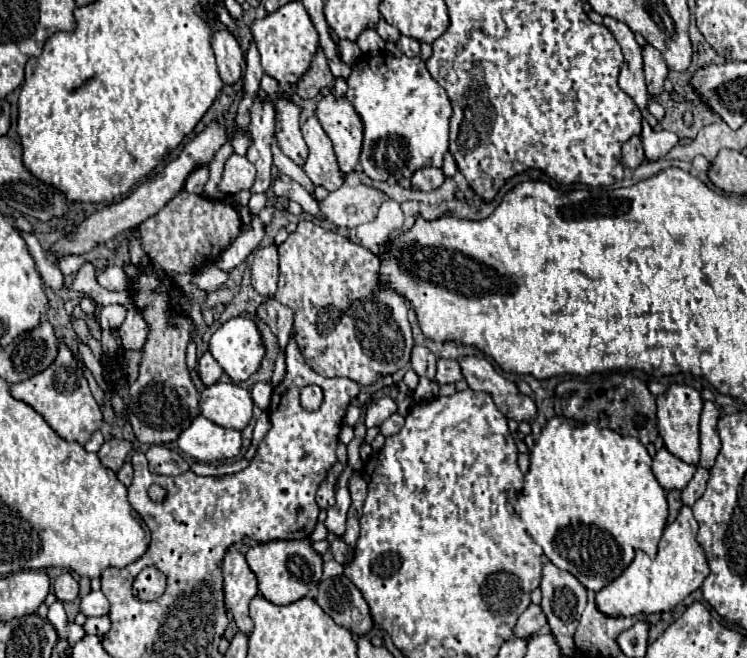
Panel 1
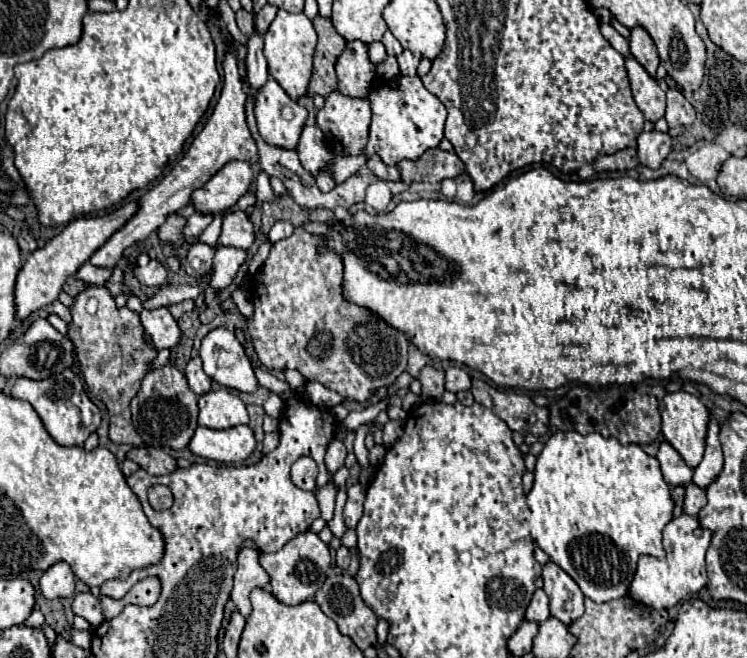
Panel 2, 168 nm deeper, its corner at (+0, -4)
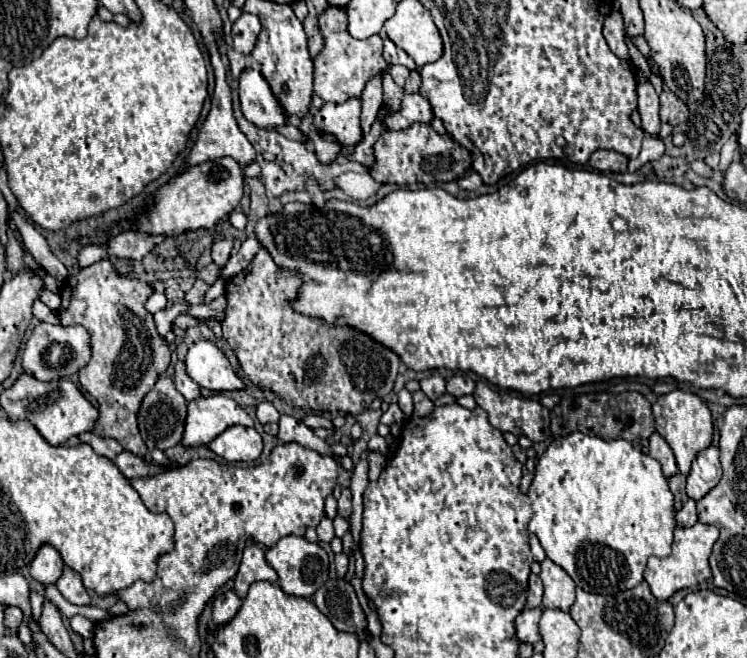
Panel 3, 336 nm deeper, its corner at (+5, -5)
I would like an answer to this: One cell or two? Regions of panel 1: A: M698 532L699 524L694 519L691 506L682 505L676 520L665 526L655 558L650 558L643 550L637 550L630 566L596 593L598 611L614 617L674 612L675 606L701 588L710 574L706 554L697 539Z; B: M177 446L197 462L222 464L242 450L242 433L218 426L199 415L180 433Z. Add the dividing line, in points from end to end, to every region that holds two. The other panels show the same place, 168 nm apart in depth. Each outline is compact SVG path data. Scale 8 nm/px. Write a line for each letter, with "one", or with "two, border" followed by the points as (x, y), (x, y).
A: one
B: one

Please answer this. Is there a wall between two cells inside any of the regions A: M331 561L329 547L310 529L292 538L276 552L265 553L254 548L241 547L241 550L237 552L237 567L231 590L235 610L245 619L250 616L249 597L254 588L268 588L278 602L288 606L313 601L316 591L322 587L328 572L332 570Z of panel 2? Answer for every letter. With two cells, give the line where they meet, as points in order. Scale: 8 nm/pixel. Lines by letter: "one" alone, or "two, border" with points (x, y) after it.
A: two, border (261, 552), (258, 562), (269, 577), (268, 587)

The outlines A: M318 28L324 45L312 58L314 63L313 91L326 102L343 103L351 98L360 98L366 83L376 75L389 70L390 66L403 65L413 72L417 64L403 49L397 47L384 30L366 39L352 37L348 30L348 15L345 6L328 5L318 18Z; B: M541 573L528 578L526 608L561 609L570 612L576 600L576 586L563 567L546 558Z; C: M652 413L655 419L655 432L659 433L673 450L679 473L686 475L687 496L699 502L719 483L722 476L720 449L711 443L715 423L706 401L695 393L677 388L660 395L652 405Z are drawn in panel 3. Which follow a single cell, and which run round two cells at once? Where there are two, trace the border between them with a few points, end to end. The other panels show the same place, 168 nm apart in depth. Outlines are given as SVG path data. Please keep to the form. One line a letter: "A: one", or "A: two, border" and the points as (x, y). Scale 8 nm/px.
A: two, border (380, 33), (383, 40), (382, 57), (389, 66)
B: two, border (539, 575), (543, 586), (542, 606)
C: two, border (711, 445), (696, 455), (688, 475)

